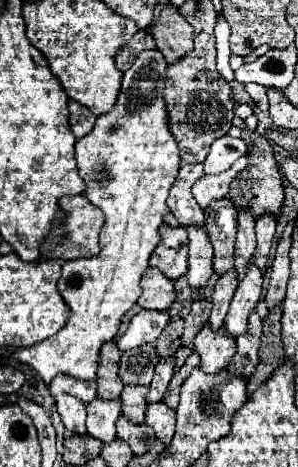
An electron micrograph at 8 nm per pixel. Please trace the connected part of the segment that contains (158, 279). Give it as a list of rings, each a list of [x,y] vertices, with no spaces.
[[[148,267],[148,271],[142,275],[140,285],[142,285],[142,295],[138,299],[138,305],[142,309],[166,311],[176,299],[176,289],[172,281],[154,267]]]

